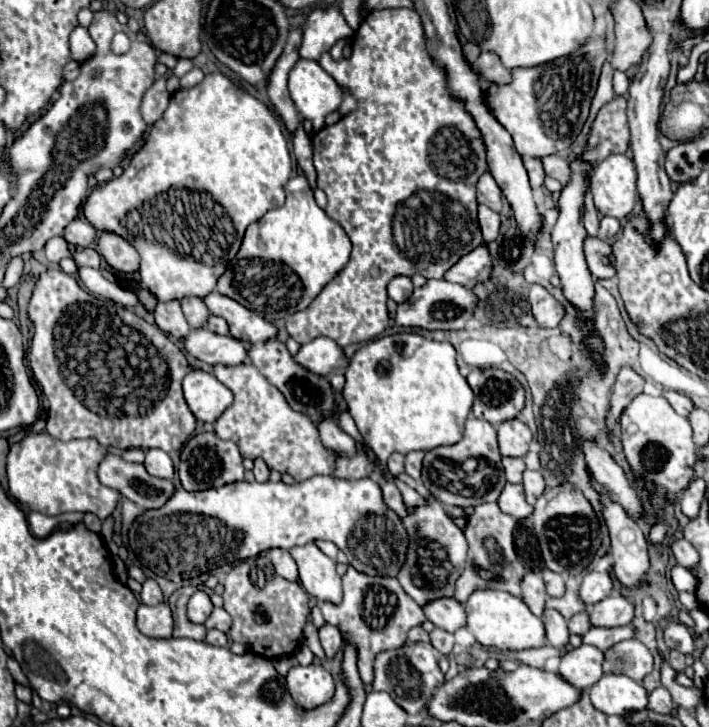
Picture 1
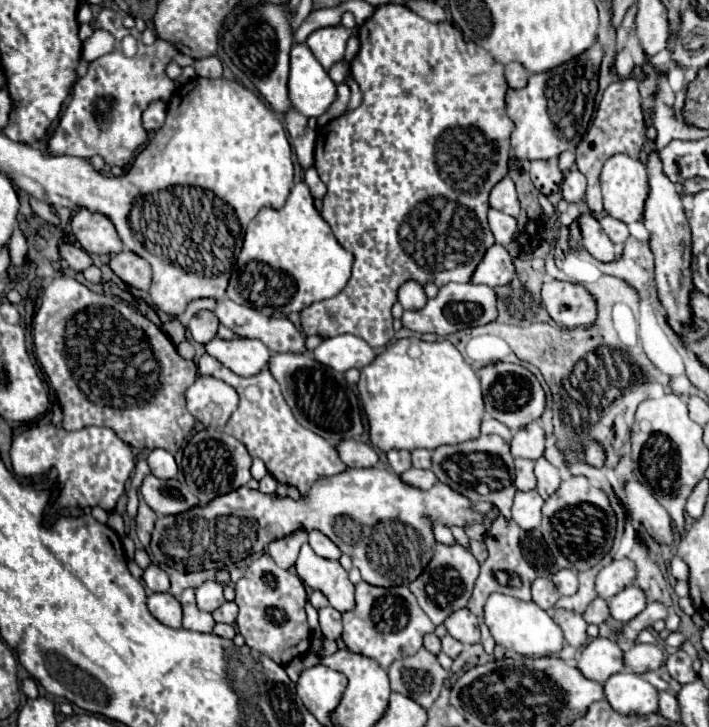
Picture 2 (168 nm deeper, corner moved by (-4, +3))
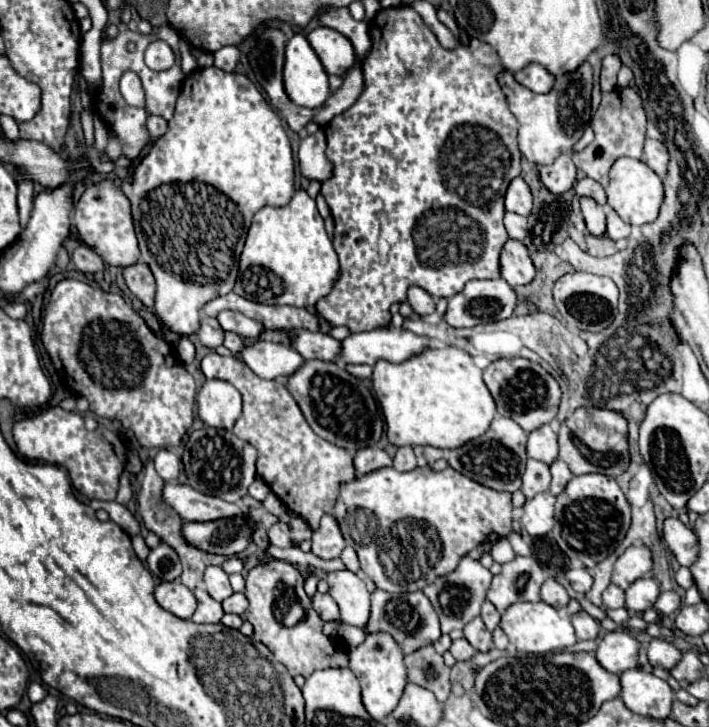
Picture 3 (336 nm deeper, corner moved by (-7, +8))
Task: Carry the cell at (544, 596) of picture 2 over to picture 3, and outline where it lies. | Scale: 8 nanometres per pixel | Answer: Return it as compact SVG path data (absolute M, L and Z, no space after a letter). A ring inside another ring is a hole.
M549 577L541 587L541 601L545 601L551 607L565 607L569 603L569 595L559 581Z

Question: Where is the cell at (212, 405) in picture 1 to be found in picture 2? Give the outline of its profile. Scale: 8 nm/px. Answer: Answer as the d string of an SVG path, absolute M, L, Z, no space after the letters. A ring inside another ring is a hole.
M198 376L186 392L188 412L206 428L224 428L238 408L238 394L226 382L212 376Z

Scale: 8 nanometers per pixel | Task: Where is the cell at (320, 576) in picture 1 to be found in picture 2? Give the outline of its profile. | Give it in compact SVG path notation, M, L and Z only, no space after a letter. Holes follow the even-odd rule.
M304 544L296 560L296 572L306 586L320 590L338 612L354 610L354 584L348 580L348 572L340 562L320 558Z

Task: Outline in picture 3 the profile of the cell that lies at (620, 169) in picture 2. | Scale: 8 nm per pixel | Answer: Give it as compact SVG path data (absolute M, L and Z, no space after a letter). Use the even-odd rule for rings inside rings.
M621 157L613 163L609 171L609 187L605 189L605 193L607 203L625 223L645 225L655 221L659 215L659 207L663 201L663 183L657 177L657 173L653 173L653 169L649 169L649 165L645 165L643 161Z

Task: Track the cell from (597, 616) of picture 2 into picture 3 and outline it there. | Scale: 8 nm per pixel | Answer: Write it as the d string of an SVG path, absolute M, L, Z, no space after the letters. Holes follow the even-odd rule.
M609 585L603 591L603 607L605 609L619 609L625 605L625 597L623 597L623 589L619 589L617 585Z

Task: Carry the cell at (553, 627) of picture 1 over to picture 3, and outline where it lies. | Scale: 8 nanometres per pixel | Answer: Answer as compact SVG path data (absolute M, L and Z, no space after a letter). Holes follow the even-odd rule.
M579 611L571 617L571 623L575 627L575 635L577 639L597 639L599 635L599 623L587 613L587 611Z

